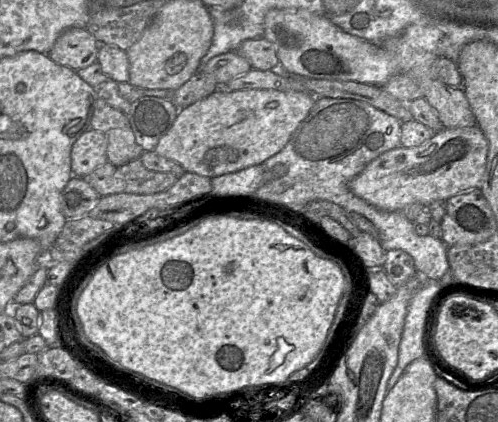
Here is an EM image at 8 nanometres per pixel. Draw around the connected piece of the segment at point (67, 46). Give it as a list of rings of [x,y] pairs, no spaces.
[[[69,28],[57,38],[47,54],[55,63],[75,71],[97,61],[99,42],[86,28]]]

